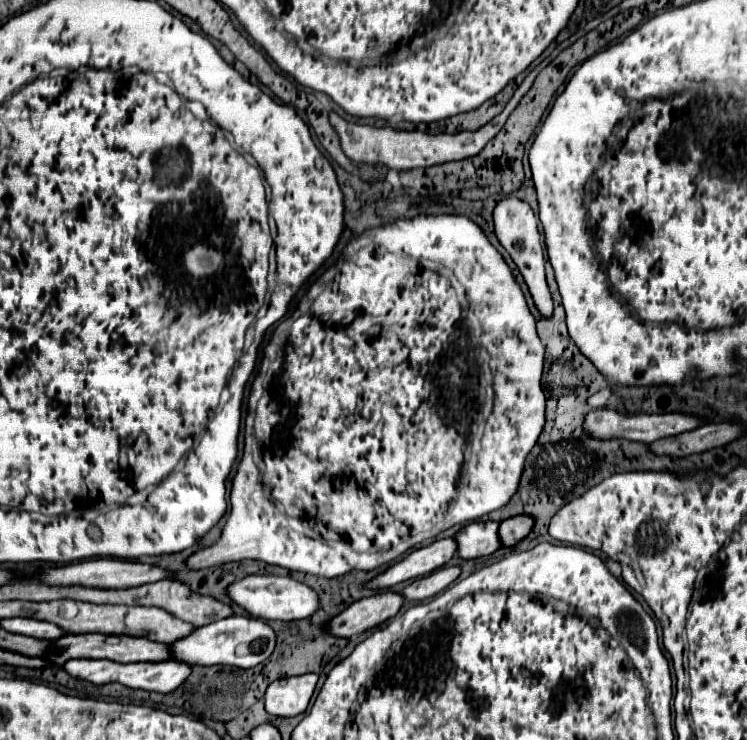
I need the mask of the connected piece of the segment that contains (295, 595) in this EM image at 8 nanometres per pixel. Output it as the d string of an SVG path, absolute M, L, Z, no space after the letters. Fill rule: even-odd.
M250 575L234 585L228 587L230 597L234 599L236 605L244 607L252 617L260 617L264 621L278 619L278 621L300 621L308 619L318 611L318 593L310 589L308 585L292 579L292 577L260 577L260 575Z

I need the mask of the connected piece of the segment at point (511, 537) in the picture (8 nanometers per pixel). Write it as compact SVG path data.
M516 515L516 517L510 517L510 519L502 521L502 525L500 525L502 543L506 547L516 545L524 537L528 537L528 533L532 531L532 525L534 525L534 519L528 517L528 515Z

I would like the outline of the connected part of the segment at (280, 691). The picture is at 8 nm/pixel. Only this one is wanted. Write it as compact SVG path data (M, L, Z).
M316 673L274 681L266 689L266 711L276 717L294 717L298 713L304 713L314 693L316 681Z

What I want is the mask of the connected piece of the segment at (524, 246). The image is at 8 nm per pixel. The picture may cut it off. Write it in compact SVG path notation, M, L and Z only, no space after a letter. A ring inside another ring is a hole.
M504 197L496 207L494 207L494 231L500 241L500 245L510 253L512 261L518 265L524 283L528 285L528 291L532 295L534 307L542 317L552 317L554 313L554 303L546 285L544 277L544 259L542 259L542 245L540 245L540 233L538 233L538 221L534 217L534 211L526 201L520 201L516 197Z

